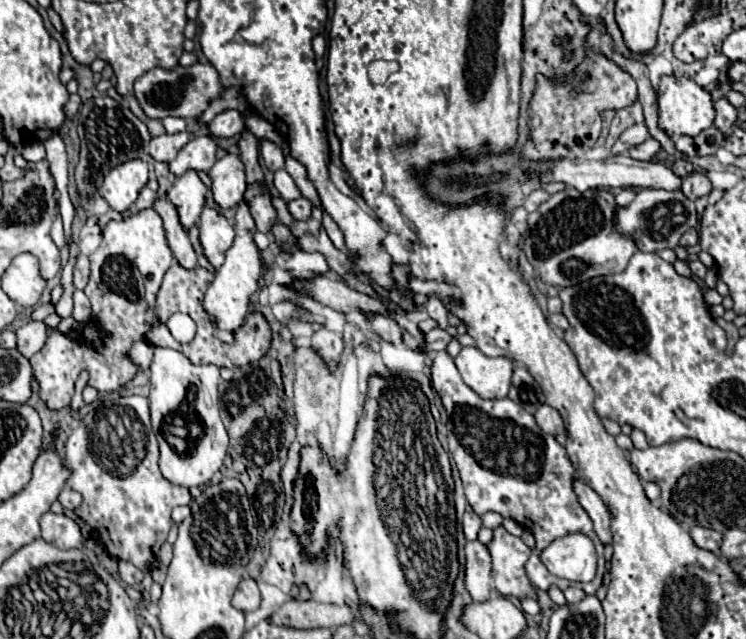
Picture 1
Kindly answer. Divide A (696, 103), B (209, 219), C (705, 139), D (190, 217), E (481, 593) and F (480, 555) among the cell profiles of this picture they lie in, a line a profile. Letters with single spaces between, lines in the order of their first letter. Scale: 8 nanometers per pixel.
A
B
C
D
E F

